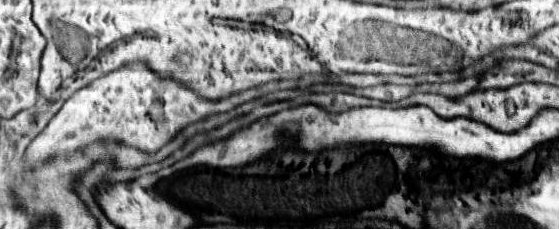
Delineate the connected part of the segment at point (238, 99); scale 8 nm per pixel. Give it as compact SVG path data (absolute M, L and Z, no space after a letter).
M143 62L125 64L119 70L113 70L85 88L77 90L67 106L63 106L57 112L57 122L51 122L43 136L37 136L37 140L29 148L29 158L37 160L37 164L53 154L59 154L63 150L83 148L95 140L101 138L117 138L123 140L135 148L141 150L157 150L165 142L169 142L181 128L185 128L189 122L195 122L199 118L205 118L209 114L217 112L229 112L237 104L243 104L247 100L259 98L271 90L302 89L322 82L338 83L338 77L323 73L307 74L297 81L273 80L261 86L255 86L247 92L233 94L223 100L207 100L199 96L199 92L191 90L179 80L163 78L159 72L147 68Z

